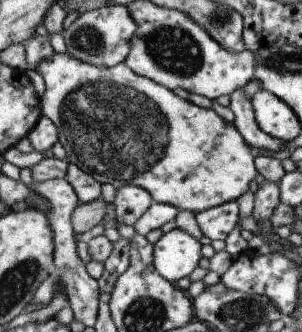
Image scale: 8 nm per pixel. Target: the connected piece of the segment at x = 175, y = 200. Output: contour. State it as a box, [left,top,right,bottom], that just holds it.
[38,52,260,214]

